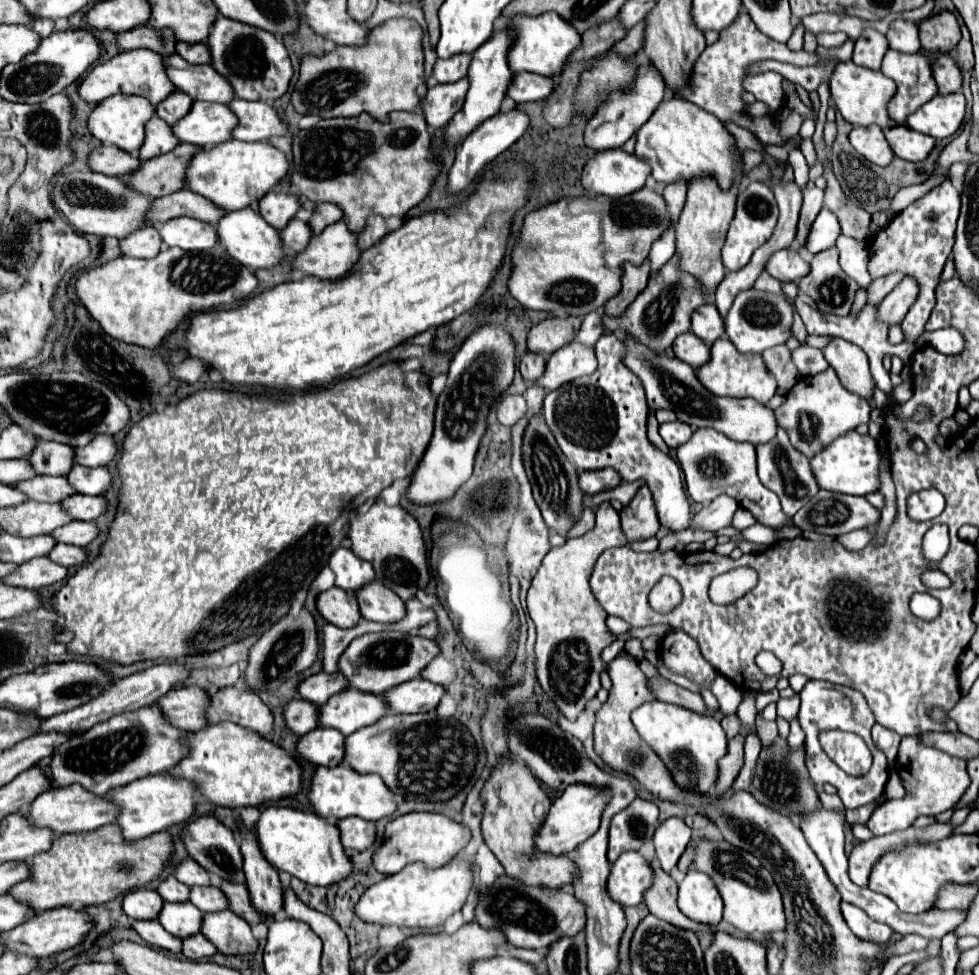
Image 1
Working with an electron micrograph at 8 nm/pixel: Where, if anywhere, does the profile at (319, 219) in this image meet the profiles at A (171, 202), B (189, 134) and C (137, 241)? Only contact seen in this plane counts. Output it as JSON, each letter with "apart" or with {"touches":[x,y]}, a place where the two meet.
{"A":"apart","B":"apart","C":"apart"}

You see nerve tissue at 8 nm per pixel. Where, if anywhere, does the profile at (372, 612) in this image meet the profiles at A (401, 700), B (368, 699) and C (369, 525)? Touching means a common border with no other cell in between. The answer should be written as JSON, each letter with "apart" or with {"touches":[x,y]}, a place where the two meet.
{"A":"apart","B":"apart","C":{"touches":[390,589]}}

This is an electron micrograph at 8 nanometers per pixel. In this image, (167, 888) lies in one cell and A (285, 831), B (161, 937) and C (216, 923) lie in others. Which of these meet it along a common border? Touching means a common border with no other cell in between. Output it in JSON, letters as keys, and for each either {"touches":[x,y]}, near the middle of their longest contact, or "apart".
{"A":"apart","B":"apart","C":"apart"}

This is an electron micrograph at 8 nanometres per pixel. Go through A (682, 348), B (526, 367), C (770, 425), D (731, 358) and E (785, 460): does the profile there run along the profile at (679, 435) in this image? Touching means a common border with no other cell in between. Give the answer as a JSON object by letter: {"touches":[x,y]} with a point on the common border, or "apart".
{"A":"apart","B":"apart","C":{"touches":[685,423]},"D":"apart","E":"apart"}

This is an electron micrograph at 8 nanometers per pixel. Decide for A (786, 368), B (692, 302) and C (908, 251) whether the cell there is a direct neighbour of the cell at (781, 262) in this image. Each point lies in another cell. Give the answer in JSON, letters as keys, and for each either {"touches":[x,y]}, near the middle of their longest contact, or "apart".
{"A":"apart","B":"apart","C":"apart"}

